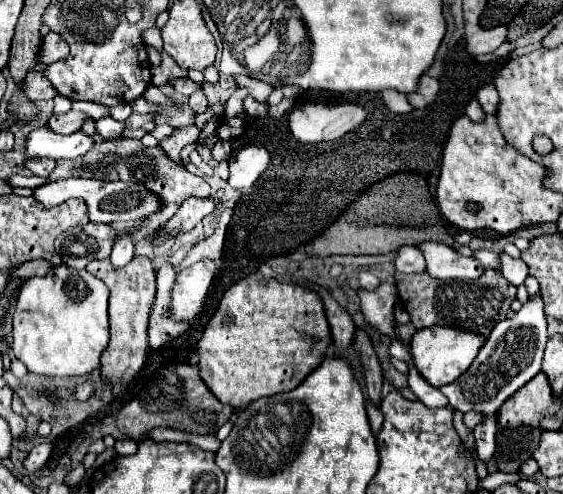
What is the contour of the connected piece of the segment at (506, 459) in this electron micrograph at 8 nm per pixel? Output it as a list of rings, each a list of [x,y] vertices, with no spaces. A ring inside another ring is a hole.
[[[519,426],[515,430],[499,430],[495,450],[495,464],[499,472],[519,472],[519,466],[539,448],[543,432],[545,430],[541,426]]]

